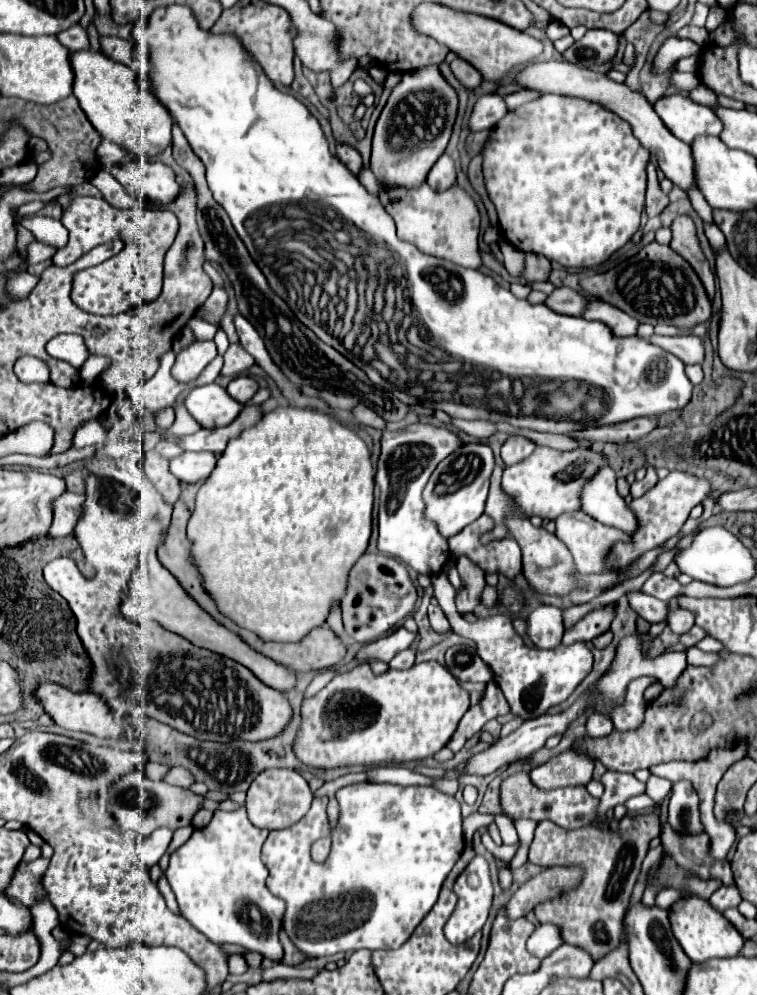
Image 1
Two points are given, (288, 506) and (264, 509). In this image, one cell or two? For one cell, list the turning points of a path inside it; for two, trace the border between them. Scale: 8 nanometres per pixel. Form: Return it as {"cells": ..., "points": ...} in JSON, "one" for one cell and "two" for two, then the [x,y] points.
{"cells":"one","points":[[274,500]]}

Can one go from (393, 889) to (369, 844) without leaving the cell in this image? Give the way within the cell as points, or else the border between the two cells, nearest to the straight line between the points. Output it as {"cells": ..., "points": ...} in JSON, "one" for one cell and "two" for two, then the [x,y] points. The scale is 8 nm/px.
{"cells":"one","points":[[376,867]]}

